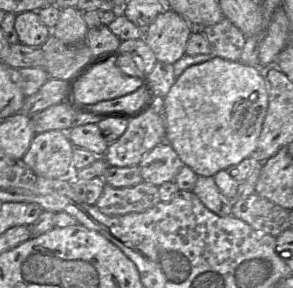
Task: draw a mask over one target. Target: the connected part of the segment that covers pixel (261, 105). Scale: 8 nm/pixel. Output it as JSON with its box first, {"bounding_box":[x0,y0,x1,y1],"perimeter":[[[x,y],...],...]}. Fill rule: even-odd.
{"bounding_box":[157,57,269,176],"perimeter":[[[220,57],[189,66],[175,81],[167,95],[157,100],[165,122],[165,140],[184,165],[198,176],[214,176],[257,153],[257,144],[269,104],[269,86],[256,68]]]}

